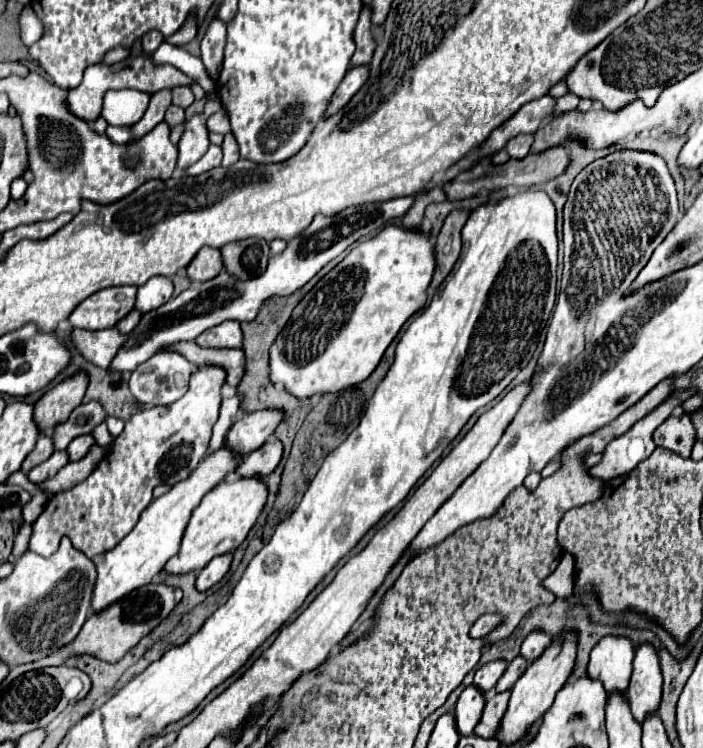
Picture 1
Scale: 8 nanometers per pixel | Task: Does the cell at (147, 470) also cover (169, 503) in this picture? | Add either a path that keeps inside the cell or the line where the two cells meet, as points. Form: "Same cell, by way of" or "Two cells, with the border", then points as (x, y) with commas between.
Two cells, with the border (106, 552), (114, 548), (134, 528), (135, 523), (140, 518), (140, 514), (146, 510), (153, 499)

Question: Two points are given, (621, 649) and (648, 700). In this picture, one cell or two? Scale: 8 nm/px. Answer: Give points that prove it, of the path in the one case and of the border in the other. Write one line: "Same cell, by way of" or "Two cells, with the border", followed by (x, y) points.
Two cells, with the border (625, 695), (627, 694), (627, 689), (630, 683), (631, 673), (633, 670), (635, 648)

